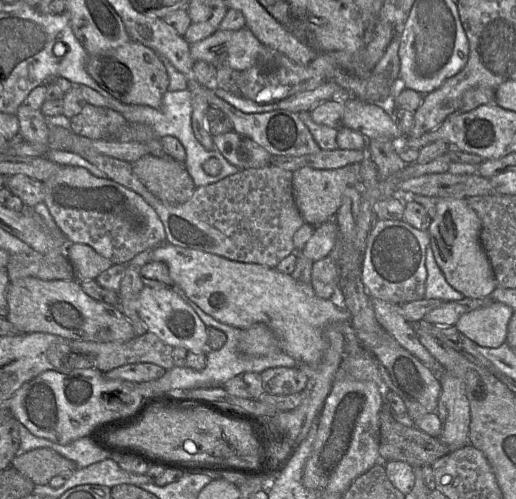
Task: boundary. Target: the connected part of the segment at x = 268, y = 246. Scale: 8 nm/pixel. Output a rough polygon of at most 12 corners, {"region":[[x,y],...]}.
{"region":[[50,125],[139,194],[166,243],[275,268],[303,219],[293,172],[268,165],[196,187],[179,205],[154,196],[131,163]]}

